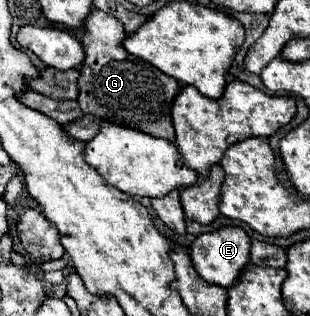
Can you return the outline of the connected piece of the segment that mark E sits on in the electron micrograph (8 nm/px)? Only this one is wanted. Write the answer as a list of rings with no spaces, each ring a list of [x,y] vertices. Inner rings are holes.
[[[223,226],[219,230],[213,232],[205,232],[199,234],[193,244],[191,244],[191,260],[195,264],[197,274],[211,282],[211,284],[219,284],[223,288],[229,288],[235,280],[239,270],[243,270],[243,266],[249,262],[249,248],[251,248],[251,238],[247,236],[247,232],[239,226]]]

